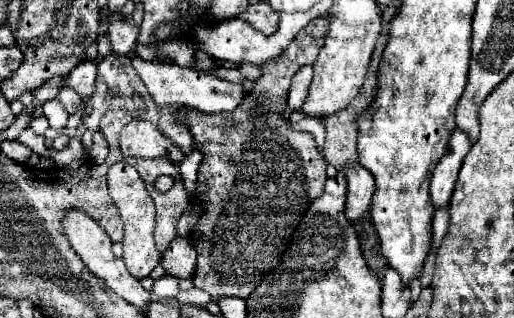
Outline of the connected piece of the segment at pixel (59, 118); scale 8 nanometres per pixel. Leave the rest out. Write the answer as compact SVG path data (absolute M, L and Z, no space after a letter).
M49 100L43 105L43 114L46 114L52 128L64 128L68 120L68 112L64 112L62 104L57 100Z

